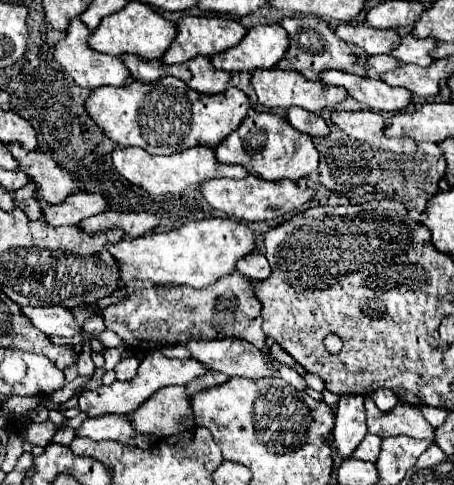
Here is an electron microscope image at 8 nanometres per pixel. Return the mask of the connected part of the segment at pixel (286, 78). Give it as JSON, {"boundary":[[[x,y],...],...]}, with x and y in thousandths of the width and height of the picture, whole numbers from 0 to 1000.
{"boundary":[[[597,140],[597,144],[562,144],[557,148],[557,181],[566,190],[566,202],[579,219],[588,223],[641,223],[641,219],[659,219],[672,223],[681,231],[711,231],[720,223],[733,223],[742,214],[751,214],[756,206],[769,202],[769,194],[751,181],[751,177],[720,177],[711,169],[689,169],[667,161],[663,153],[650,153],[650,144],[615,144],[615,140]]]}

